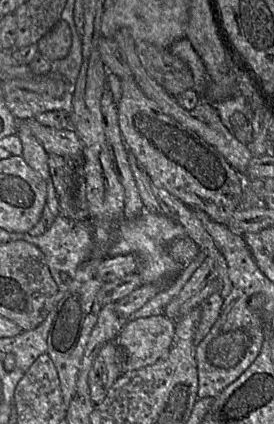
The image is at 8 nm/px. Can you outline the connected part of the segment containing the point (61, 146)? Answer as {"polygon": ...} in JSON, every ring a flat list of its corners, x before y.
{"polygon":[[35,118,18,120,17,124,27,126,48,154,73,157,82,150,82,144,72,128,48,127,40,124]]}

